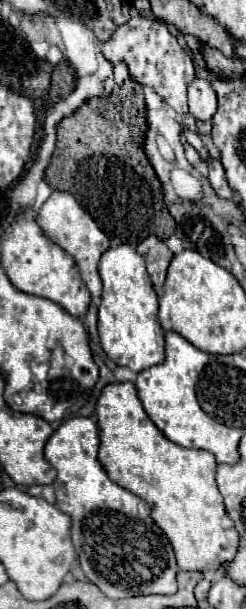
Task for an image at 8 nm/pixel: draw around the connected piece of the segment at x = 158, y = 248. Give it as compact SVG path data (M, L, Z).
M149 235L139 247L137 251L145 257L147 261L147 271L151 275L153 287L157 291L157 295L163 295L163 283L165 283L165 275L167 275L167 267L173 259L173 253L169 251L169 247L165 245L165 241L157 239L155 235Z

